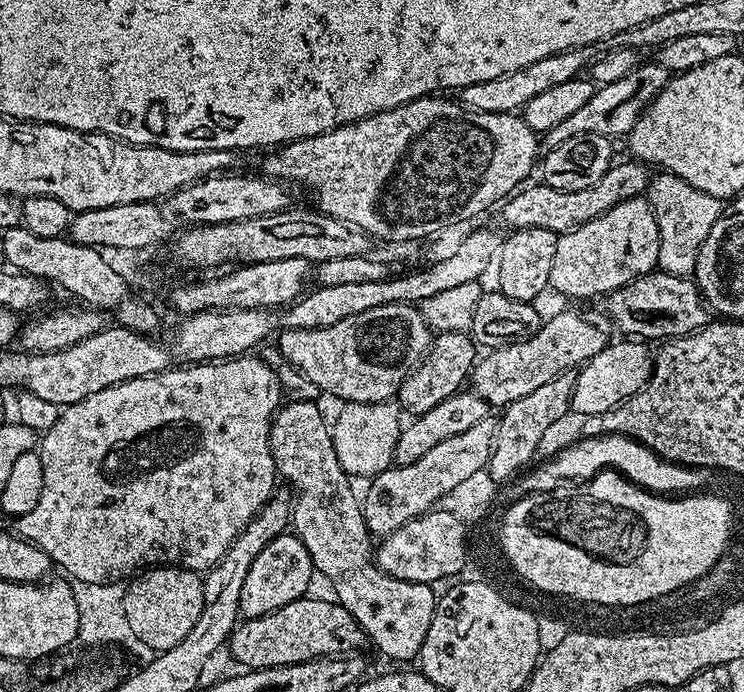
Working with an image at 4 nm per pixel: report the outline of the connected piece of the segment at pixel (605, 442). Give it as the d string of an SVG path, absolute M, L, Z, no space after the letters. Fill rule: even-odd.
M600 436L585 439L583 442L585 444L574 442L565 445L560 454L561 459L564 459L564 474L568 477L566 479L574 482L587 480L601 471L612 469L647 491L657 494L682 494L690 491L698 492L710 485L722 486L728 480L727 473L717 469L674 464L632 437Z

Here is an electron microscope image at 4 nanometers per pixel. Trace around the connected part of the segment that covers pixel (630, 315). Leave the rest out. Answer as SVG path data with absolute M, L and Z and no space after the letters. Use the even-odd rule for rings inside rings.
M653 270L632 280L626 286L607 293L603 297L604 312L612 319L618 331L628 338L663 342L677 336L690 336L710 322L710 309L700 295L700 285L688 276L675 276L661 270Z

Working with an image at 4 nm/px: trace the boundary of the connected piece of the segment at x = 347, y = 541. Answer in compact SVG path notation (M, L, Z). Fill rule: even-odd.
M293 399L288 403L285 403L272 417L272 429L268 437L279 479L289 484L287 487L292 495L291 531L302 542L302 546L306 546L312 559L313 569L319 575L321 572L332 583L332 588L336 591L335 599L346 610L350 610L350 614L354 614L358 626L362 626L370 644L392 660L415 661L422 650L422 642L426 642L426 630L430 630L430 618L434 618L437 593L432 593L434 588L431 584L406 582L402 578L394 578L374 563L372 557L374 540L364 521L362 500L358 492L356 496L355 490L352 489L353 481L338 462L332 445L329 421L324 421L316 400Z

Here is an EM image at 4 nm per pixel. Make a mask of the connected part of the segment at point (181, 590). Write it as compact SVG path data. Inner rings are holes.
M161 565L141 571L129 583L125 587L124 611L139 645L161 652L180 644L202 612L203 577L189 568Z

